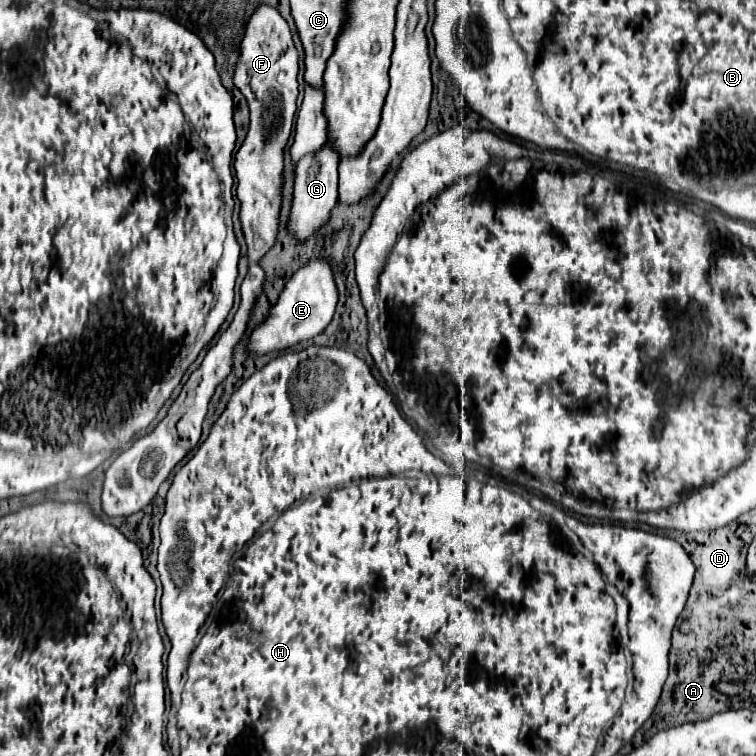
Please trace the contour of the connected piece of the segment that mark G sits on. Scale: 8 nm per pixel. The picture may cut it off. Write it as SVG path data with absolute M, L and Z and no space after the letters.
M325 143L319 151L307 153L297 163L297 179L295 179L295 199L291 209L289 227L297 235L297 239L305 239L315 233L331 215L333 205L337 203L337 167L339 167L339 153L335 147Z

